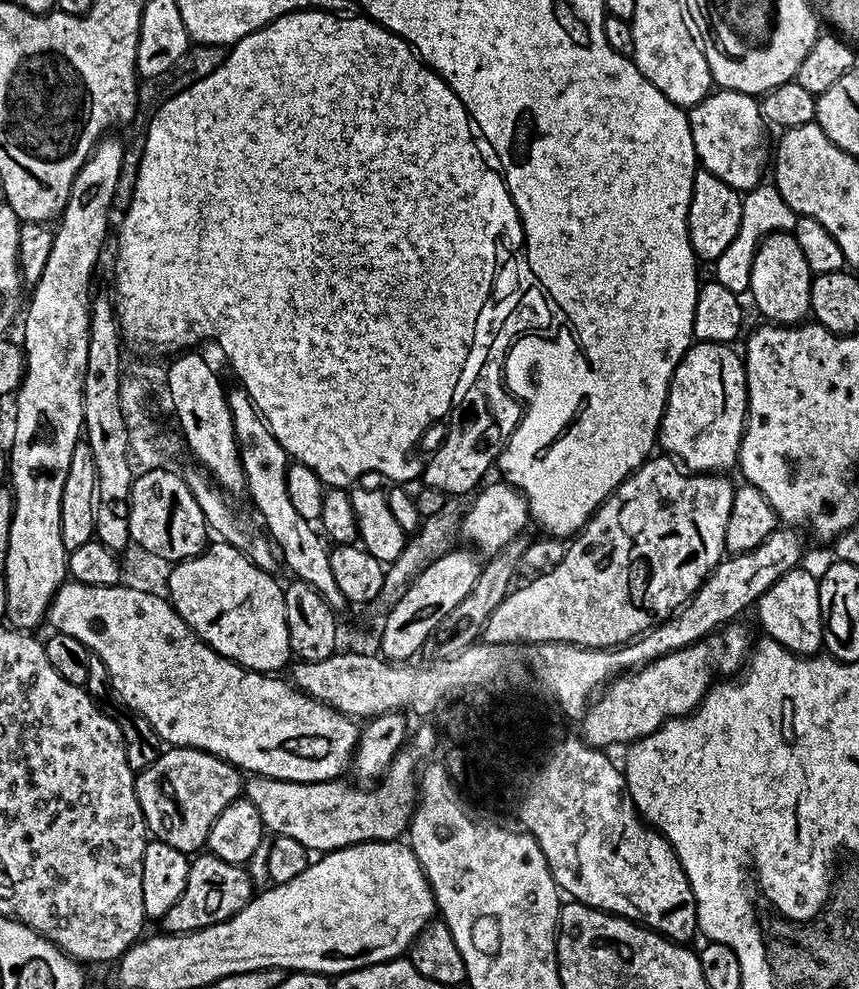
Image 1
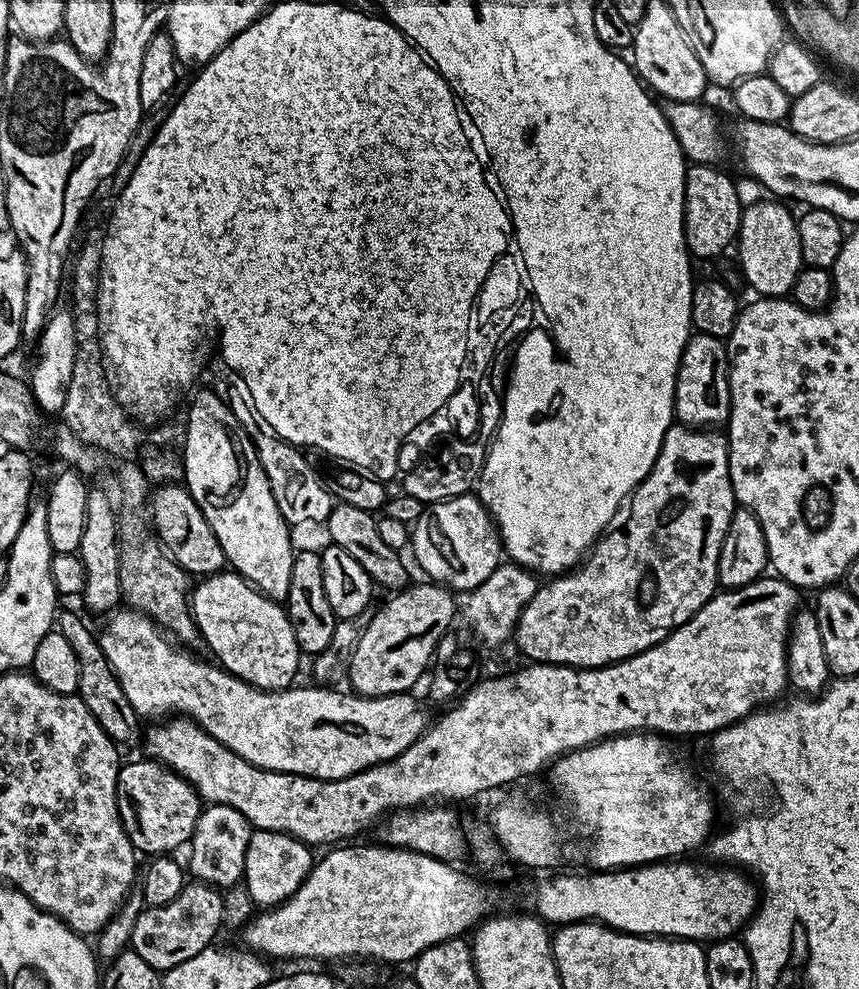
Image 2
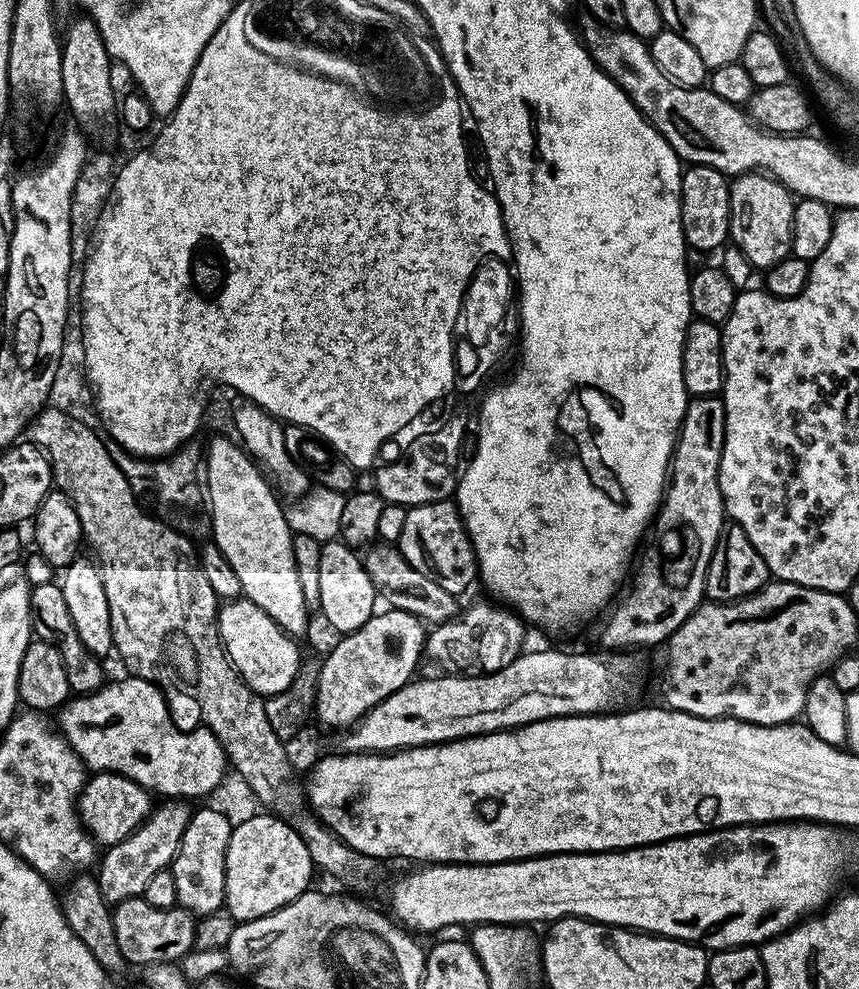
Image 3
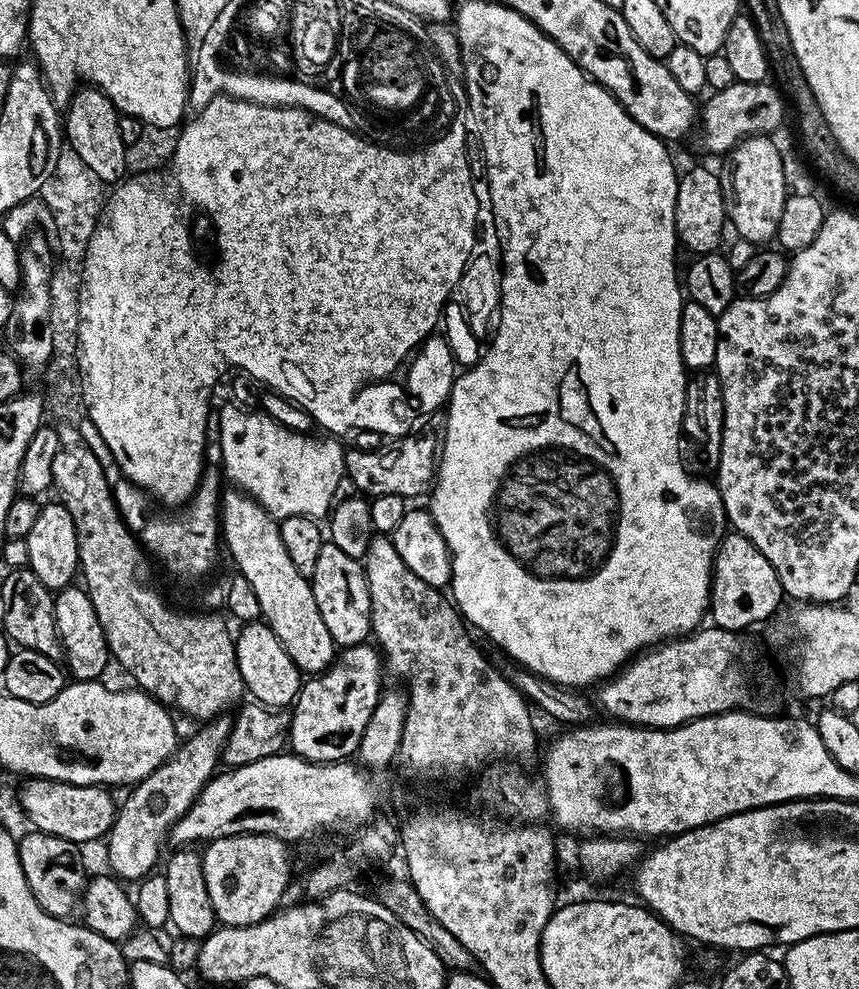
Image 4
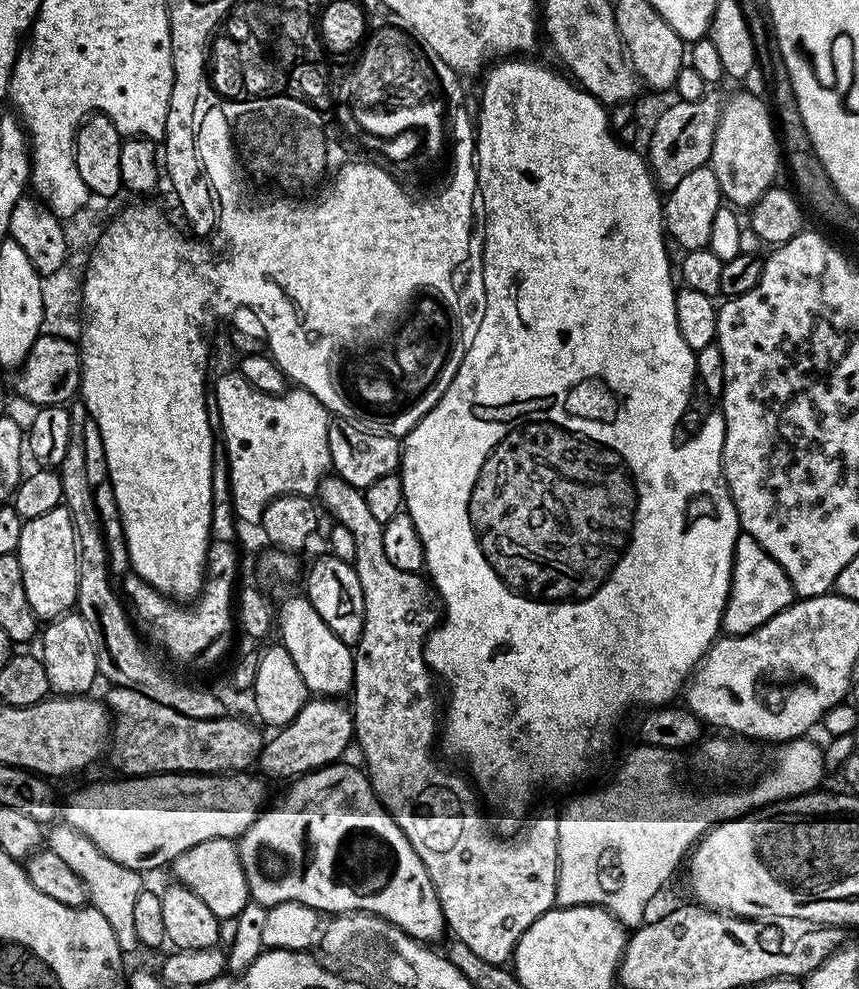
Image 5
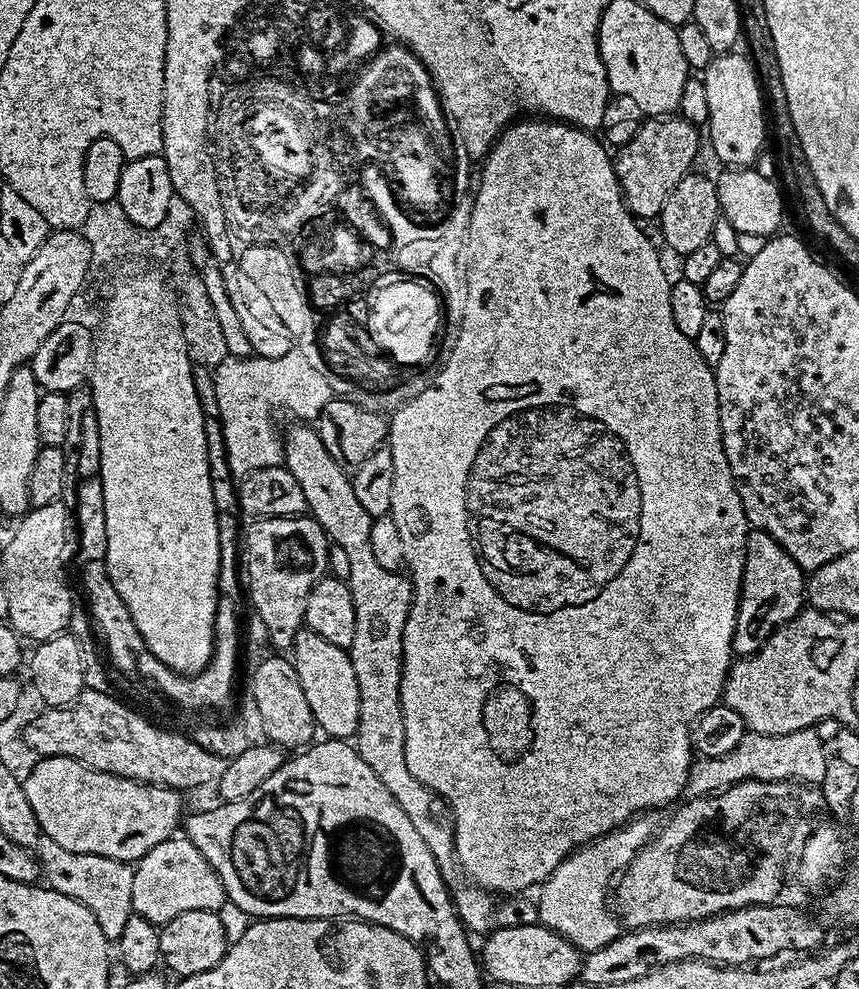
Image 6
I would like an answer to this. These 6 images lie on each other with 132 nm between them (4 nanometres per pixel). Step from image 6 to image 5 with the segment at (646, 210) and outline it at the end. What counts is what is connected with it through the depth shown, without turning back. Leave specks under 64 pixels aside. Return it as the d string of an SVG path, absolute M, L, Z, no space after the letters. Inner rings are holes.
M716 90L705 92L702 98L698 98L698 102L674 102L657 118L656 125L652 128L652 137L648 140L648 152L646 151L652 178L665 193L672 192L674 186L686 178L686 174L705 167L711 161L714 138L724 109L724 100Z

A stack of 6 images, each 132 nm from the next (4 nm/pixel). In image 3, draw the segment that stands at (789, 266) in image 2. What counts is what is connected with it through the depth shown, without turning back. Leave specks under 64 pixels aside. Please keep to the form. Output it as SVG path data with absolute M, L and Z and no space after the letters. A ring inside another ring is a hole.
M757 171L746 172L729 183L731 243L751 262L753 269L767 270L792 255L792 227L794 226L793 193L783 188L774 177Z

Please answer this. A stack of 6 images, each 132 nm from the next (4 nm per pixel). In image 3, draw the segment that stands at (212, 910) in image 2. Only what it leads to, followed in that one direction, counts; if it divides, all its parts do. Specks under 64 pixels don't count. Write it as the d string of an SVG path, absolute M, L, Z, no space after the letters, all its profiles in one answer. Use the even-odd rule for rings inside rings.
M143 895L128 897L112 908L112 921L118 950L122 950L122 958L129 965L174 964L195 949L197 917L179 906L159 908L150 906Z

